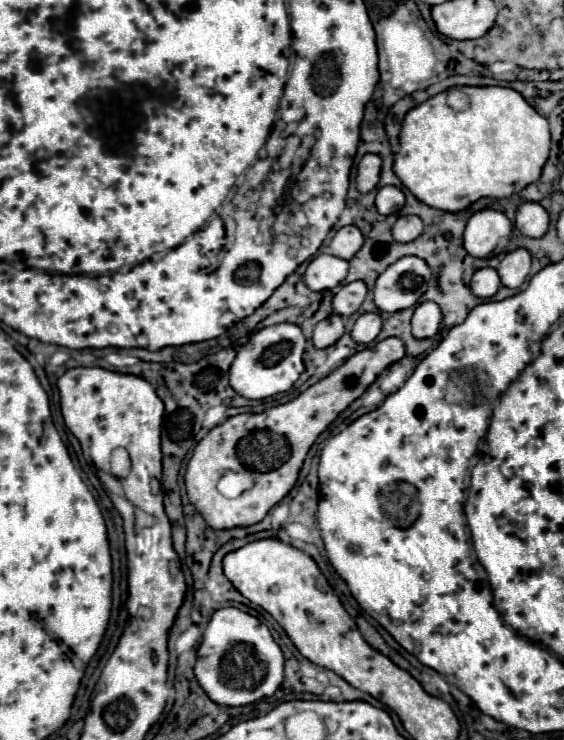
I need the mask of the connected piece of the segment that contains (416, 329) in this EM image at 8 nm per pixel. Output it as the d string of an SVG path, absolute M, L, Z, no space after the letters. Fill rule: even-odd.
M424 301L416 307L414 317L412 317L412 335L416 339L426 339L434 337L440 329L442 313L440 307L434 301Z

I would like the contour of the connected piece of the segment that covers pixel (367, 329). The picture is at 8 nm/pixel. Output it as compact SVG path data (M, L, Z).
M364 313L364 315L360 315L360 317L356 319L350 337L352 337L356 343L366 345L366 343L372 343L372 341L378 337L380 329L382 329L382 319L380 319L380 315L378 315L378 313Z

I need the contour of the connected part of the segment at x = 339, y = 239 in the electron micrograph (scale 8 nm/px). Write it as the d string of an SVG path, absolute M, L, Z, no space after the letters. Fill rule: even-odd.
M354 225L338 229L336 235L334 235L334 239L330 241L332 255L336 255L340 259L346 259L346 261L352 259L362 245L364 245L364 237L362 237L360 229L354 227Z

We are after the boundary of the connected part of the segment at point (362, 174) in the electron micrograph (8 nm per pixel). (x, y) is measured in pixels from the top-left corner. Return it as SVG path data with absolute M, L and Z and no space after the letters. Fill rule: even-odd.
M368 153L362 157L362 161L358 163L358 177L356 177L356 189L360 193L368 193L378 185L380 165L382 165L382 159L374 153Z

